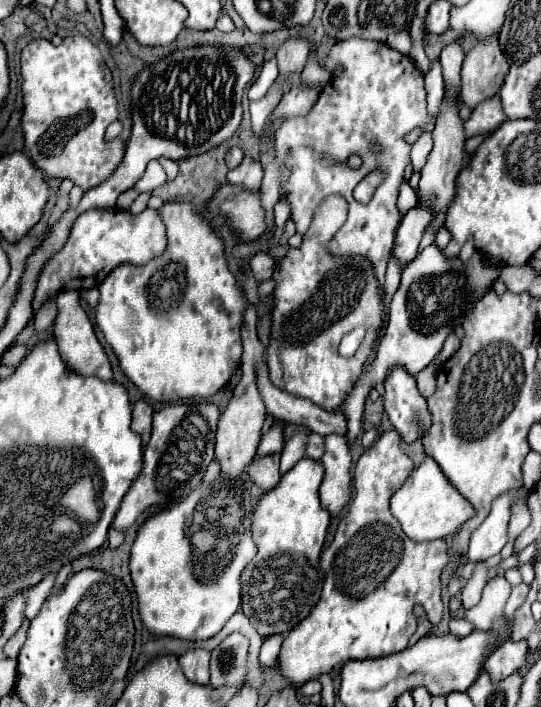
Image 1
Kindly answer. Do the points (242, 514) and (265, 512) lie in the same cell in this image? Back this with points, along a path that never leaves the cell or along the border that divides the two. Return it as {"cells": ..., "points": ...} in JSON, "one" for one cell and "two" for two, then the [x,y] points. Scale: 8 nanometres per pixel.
{"cells":"two","points":[[241,594],[243,570],[257,553],[257,545],[252,531],[252,515],[257,507],[258,500]]}

